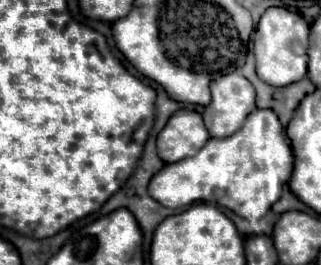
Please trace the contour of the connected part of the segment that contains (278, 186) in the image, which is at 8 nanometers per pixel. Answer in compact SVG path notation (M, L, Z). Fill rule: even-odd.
M254 109L248 115L248 119L244 121L244 125L240 127L240 131L236 131L236 135L230 135L230 137L224 137L224 139L208 139L208 143L196 155L182 159L182 161L176 161L176 163L164 165L150 179L148 193L160 205L172 207L172 209L186 207L186 205L192 205L196 201L202 201L202 203L208 203L208 205L226 207L226 209L234 211L236 215L240 215L244 219L260 219L280 199L282 187L292 175L292 165L294 165L294 155L292 155L290 145L284 139L278 115L272 109Z

